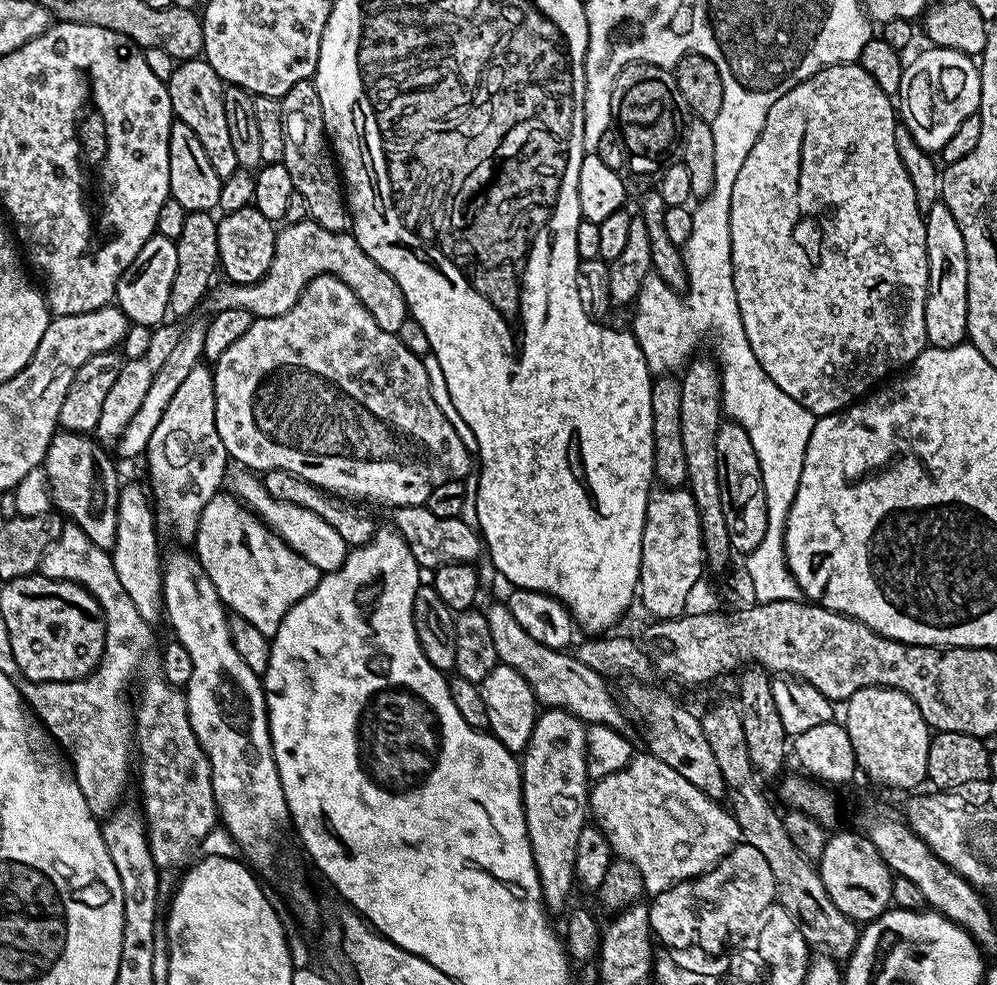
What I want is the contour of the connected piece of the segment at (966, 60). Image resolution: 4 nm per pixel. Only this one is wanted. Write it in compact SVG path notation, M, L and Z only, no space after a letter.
M935 46L925 49L910 64L902 101L908 107L906 127L914 142L918 142L918 146L929 154L940 154L946 142L950 142L954 130L958 130L966 118L977 115L980 106L980 69L977 61L964 52Z

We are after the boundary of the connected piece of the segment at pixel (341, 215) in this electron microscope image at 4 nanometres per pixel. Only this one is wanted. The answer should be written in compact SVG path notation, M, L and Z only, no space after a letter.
M312 80L290 86L286 94L279 97L282 106L282 126L286 134L286 150L282 163L290 170L295 192L306 198L309 217L331 232L347 232L350 228L350 209L342 187L342 173L334 159L328 134L324 130L322 101Z

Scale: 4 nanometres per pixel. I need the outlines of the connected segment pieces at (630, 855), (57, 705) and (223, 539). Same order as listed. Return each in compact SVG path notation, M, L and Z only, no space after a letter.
M651 754L633 755L622 770L595 781L588 793L588 806L595 827L602 829L613 853L619 859L629 860L642 874L644 891L649 897L670 890L675 884L709 872L731 848L741 843L740 827L727 807L712 800L698 786L686 782L674 766L666 766Z
M65 523L62 534L46 550L38 572L46 578L82 586L98 602L98 606L102 606L106 642L100 665L91 676L70 682L21 679L18 687L33 714L64 749L64 755L76 773L78 790L82 790L82 798L86 798L86 806L90 806L93 816L107 818L121 807L123 800L120 799L128 784L128 759L132 756L132 724L128 721L124 691L152 648L154 628L146 622L146 618L142 618L142 614L138 614L130 594L126 594L122 582L118 582L111 555L105 549L94 546L77 524Z
M218 494L210 498L210 502L206 502L206 510L202 510L202 518L198 522L195 548L195 559L204 567L204 572L210 578L225 609L250 622L254 630L262 630L262 634L269 638L275 636L285 614L298 601L306 598L310 590L314 590L322 575L314 566L310 566L310 562L306 562L306 558L302 558L290 545L285 544L263 520L253 515L231 494Z

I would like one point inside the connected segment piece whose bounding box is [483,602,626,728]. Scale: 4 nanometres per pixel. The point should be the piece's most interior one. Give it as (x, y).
(559, 681)

